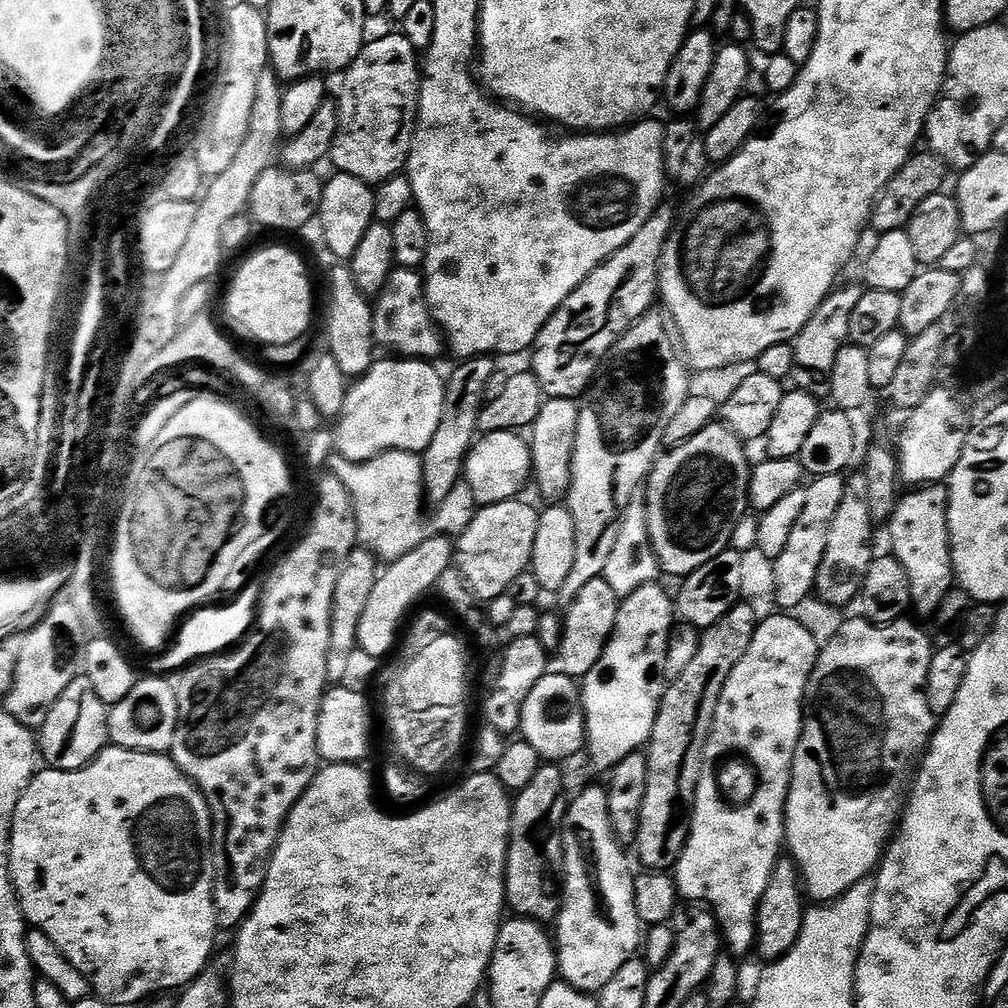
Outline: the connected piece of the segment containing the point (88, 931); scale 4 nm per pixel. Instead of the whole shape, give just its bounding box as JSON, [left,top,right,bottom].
[8,746,218,1006]

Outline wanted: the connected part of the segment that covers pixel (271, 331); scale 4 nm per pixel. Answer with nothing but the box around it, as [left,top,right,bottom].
[224,248,312,346]

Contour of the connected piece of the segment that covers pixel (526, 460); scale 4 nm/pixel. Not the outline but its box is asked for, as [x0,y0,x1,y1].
[464,432,533,506]

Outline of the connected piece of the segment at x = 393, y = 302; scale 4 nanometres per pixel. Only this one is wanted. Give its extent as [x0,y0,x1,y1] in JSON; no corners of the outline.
[372,267,446,362]

